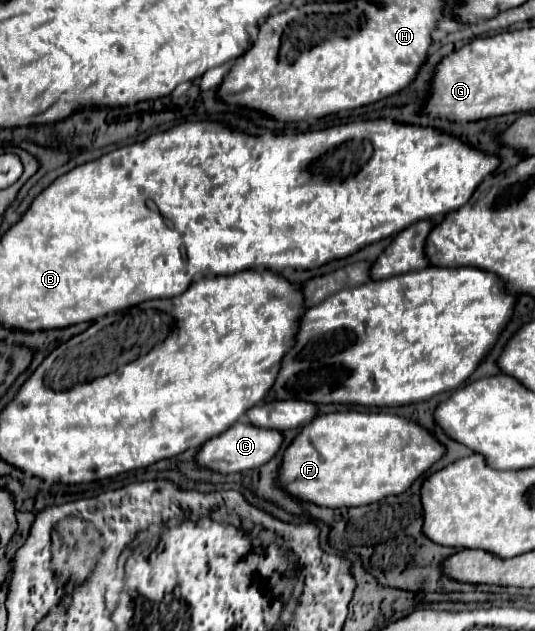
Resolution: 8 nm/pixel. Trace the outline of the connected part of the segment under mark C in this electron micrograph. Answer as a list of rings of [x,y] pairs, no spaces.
[[[236,422],[232,428],[228,428],[224,434],[208,440],[196,460],[200,466],[204,468],[212,468],[212,470],[218,470],[222,474],[230,474],[230,472],[240,472],[240,470],[248,470],[248,468],[256,468],[256,466],[262,466],[266,462],[270,462],[274,458],[274,454],[280,450],[284,442],[284,434],[278,432],[278,430],[272,430],[272,428],[258,428],[258,426],[252,426],[252,424],[246,424],[246,422]]]

